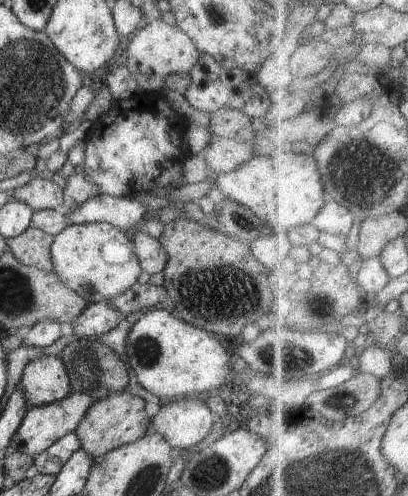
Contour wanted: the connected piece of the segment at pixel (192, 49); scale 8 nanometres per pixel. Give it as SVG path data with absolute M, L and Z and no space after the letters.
M162 19L146 23L127 45L125 65L132 73L140 91L153 93L165 86L165 79L173 73L189 73L201 59L202 53L191 38L177 25L169 25Z

